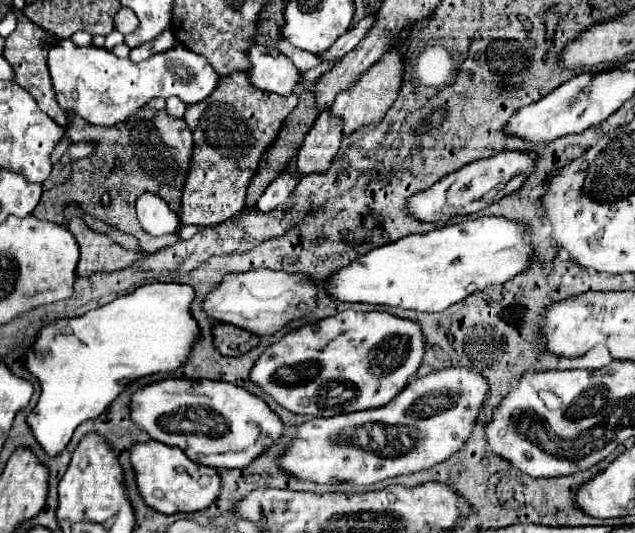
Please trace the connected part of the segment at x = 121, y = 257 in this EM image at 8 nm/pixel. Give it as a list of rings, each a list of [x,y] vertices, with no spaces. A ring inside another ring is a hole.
[[[81,218],[69,222],[69,230],[75,236],[81,256],[77,264],[77,276],[93,276],[95,272],[115,272],[123,270],[141,258],[149,256],[145,252],[129,252],[117,246],[111,238],[91,232]]]

